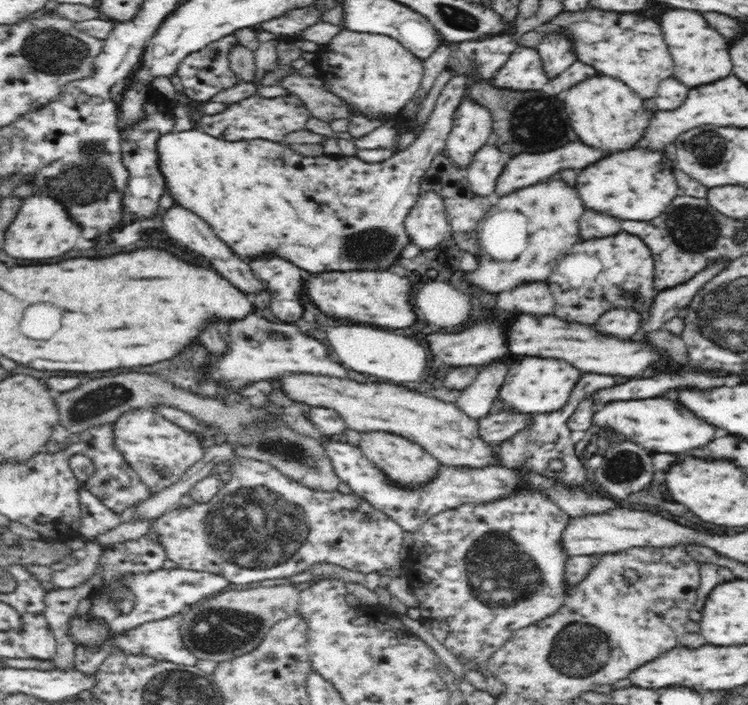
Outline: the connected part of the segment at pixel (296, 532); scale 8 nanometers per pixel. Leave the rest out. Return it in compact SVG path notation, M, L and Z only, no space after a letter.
M236 456L228 468L232 468L232 479L222 486L211 502L195 503L186 508L178 506L152 519L148 533L163 546L166 558L179 564L180 568L211 572L234 584L250 584L288 578L307 571L312 564L336 564L366 575L404 566L400 548L405 530L354 492L314 491L290 480L270 463L240 456Z

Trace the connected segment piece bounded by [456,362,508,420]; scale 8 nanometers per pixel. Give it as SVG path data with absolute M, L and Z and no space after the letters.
M492 362L476 376L476 380L462 390L460 400L456 402L467 416L480 420L491 414L490 406L498 396L500 386L504 384L504 376L508 366L504 362Z

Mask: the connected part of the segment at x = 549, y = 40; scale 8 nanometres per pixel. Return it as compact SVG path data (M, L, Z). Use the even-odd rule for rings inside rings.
M550 32L546 34L535 48L542 58L542 68L546 76L552 80L554 76L562 74L570 64L576 62L572 52L572 44L568 42L565 34Z

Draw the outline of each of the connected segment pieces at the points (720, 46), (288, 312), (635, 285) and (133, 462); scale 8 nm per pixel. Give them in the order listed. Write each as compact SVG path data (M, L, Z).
M670 10L660 16L660 26L674 58L674 78L678 78L684 86L696 88L730 76L732 64L728 56L728 44L714 28L708 26L702 14L690 10Z
M262 256L250 262L256 278L268 284L272 296L272 312L280 320L298 320L302 316L300 288L302 288L302 268L280 256Z
M626 232L574 244L548 278L548 286L556 298L554 314L580 324L594 324L612 308L633 308L645 315L659 292L654 287L654 258L650 248L638 236Z
M153 408L135 409L131 412L126 412L116 420L113 426L115 435L114 445L116 445L118 451L122 453L128 465L140 475L142 483L150 489L152 495L177 484L181 480L180 476L182 476L190 466L195 466L196 462L202 460L202 456L204 456L206 449L202 446L204 437L197 436L196 433L190 433L184 428L178 427L174 422L156 413Z

